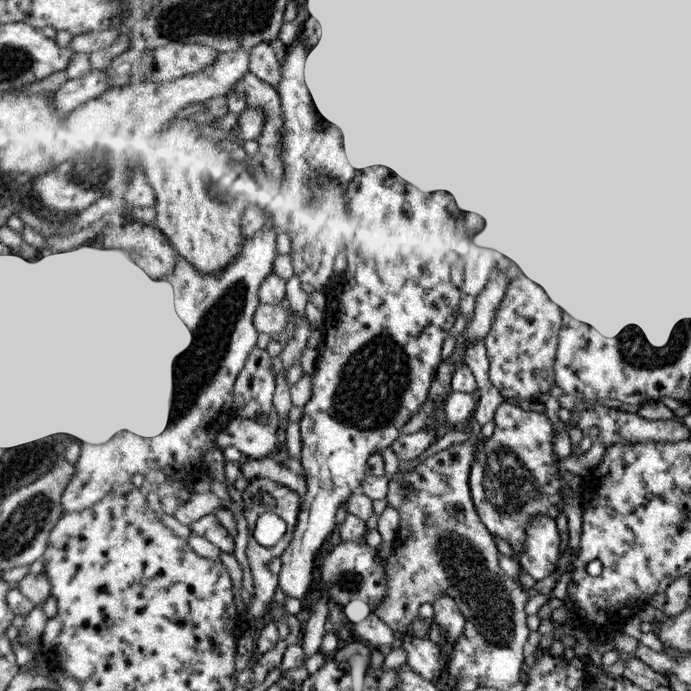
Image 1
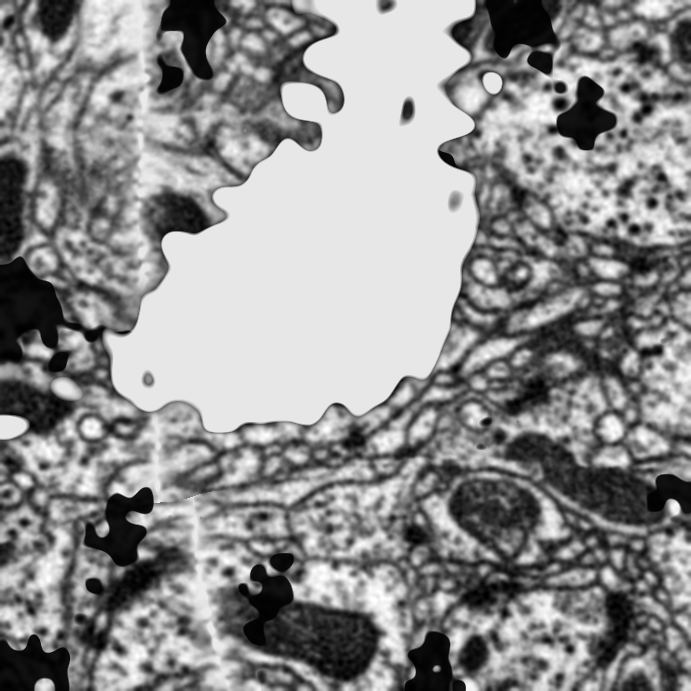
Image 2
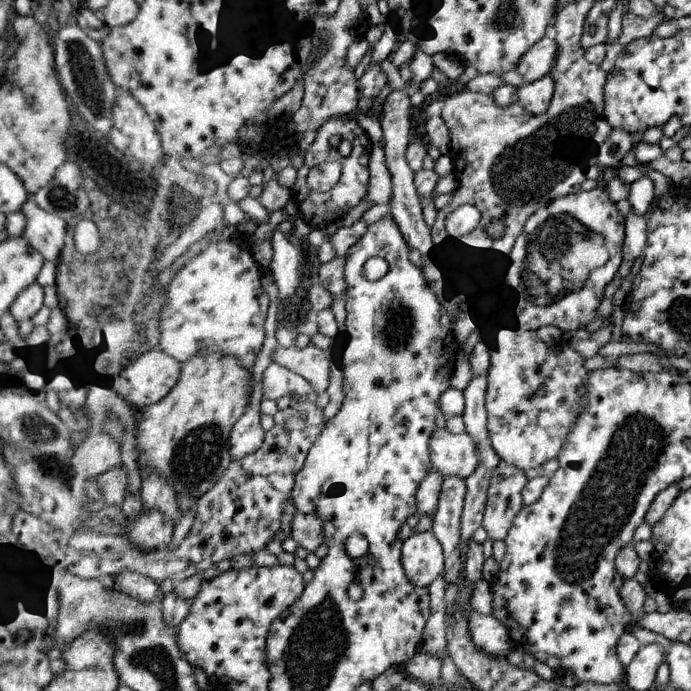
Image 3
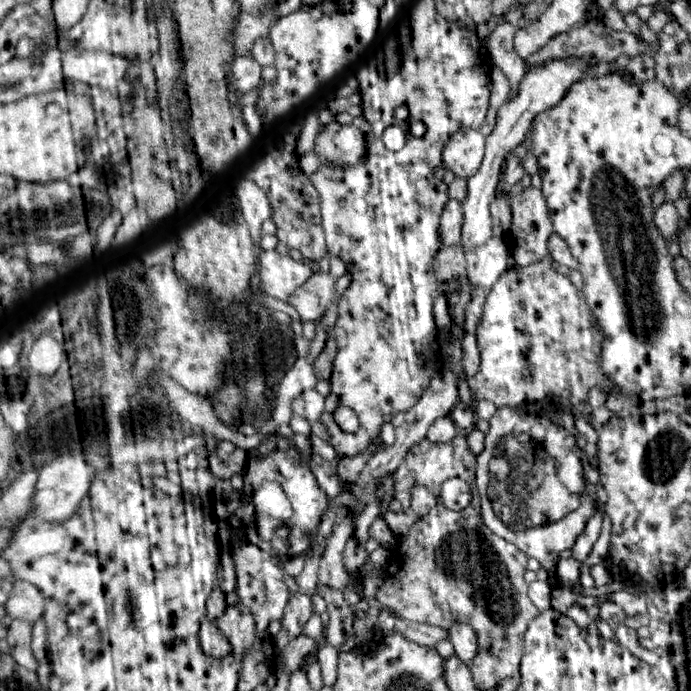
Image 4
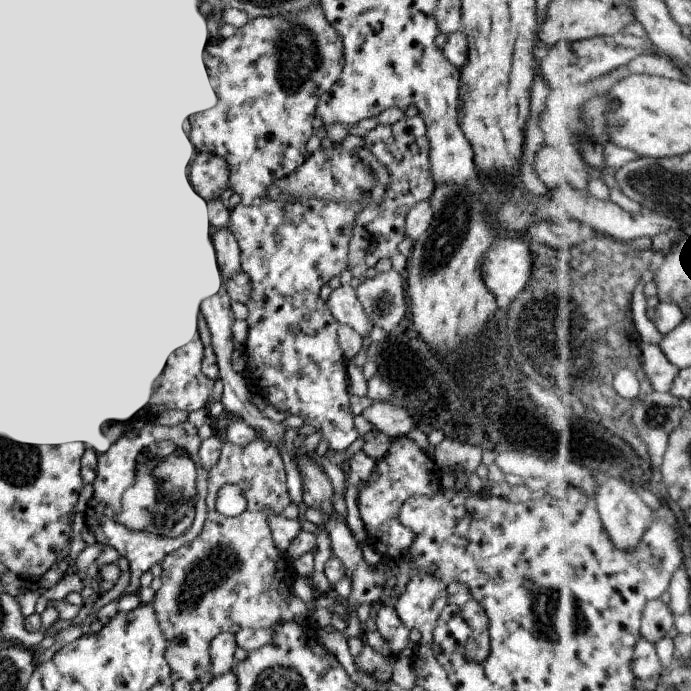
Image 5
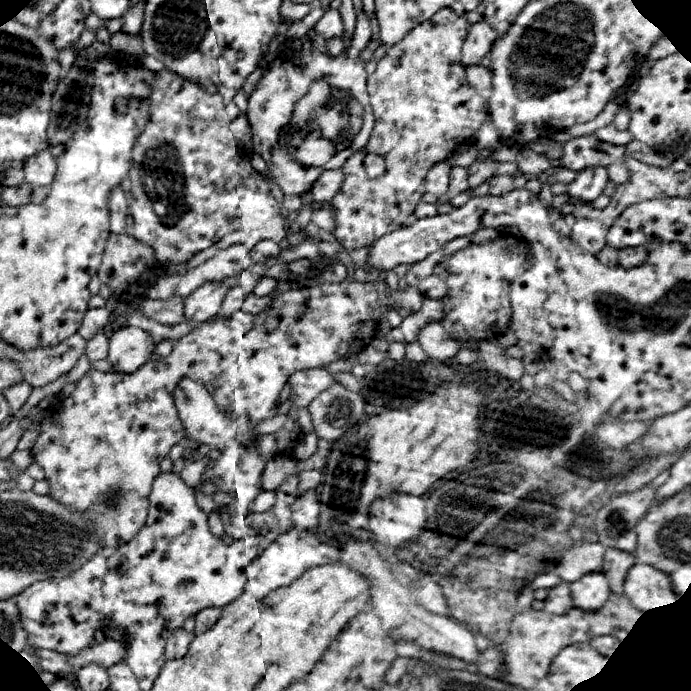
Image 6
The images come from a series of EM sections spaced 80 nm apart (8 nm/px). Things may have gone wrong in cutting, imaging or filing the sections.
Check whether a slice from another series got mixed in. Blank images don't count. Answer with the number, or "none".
none

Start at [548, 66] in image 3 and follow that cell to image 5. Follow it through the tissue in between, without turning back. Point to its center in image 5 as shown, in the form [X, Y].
[111, 687]

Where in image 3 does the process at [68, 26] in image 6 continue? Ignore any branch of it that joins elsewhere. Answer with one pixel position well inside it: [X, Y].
[640, 431]

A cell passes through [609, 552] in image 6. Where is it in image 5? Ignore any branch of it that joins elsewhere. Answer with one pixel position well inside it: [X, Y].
[687, 384]

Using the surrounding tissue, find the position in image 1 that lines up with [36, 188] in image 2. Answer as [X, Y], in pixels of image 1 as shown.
[190, 49]

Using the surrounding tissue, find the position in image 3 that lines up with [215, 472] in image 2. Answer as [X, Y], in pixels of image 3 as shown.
[449, 489]

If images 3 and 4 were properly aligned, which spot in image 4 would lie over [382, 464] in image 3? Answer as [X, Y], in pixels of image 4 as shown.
[396, 222]

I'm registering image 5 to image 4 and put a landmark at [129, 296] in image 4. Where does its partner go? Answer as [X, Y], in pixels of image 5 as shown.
[540, 322]

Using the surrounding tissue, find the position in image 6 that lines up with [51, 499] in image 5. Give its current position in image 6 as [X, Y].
[245, 42]

